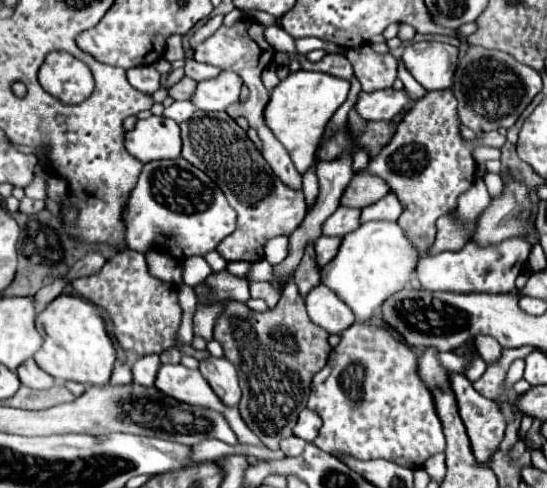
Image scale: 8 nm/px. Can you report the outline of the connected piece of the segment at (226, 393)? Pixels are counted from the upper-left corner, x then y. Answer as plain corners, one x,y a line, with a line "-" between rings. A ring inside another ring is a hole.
209,358
199,362
199,372
203,378
209,382
217,398
225,406
237,406
241,400
241,388
239,388
239,378
237,370
233,364
229,364
227,358

